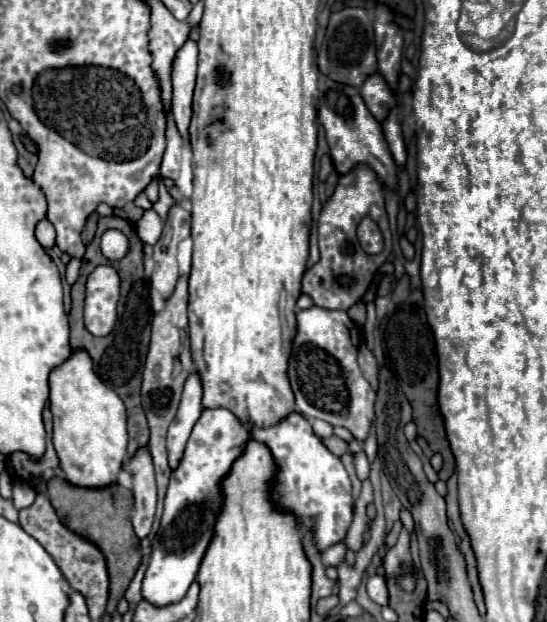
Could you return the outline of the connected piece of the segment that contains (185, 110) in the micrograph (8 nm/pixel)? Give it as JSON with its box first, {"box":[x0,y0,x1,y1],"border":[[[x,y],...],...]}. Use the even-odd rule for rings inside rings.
{"box":[173,39,197,139],"border":[[[187,39],[173,59],[173,115],[179,133],[187,139],[191,119],[191,97],[197,73],[197,43]]]}

